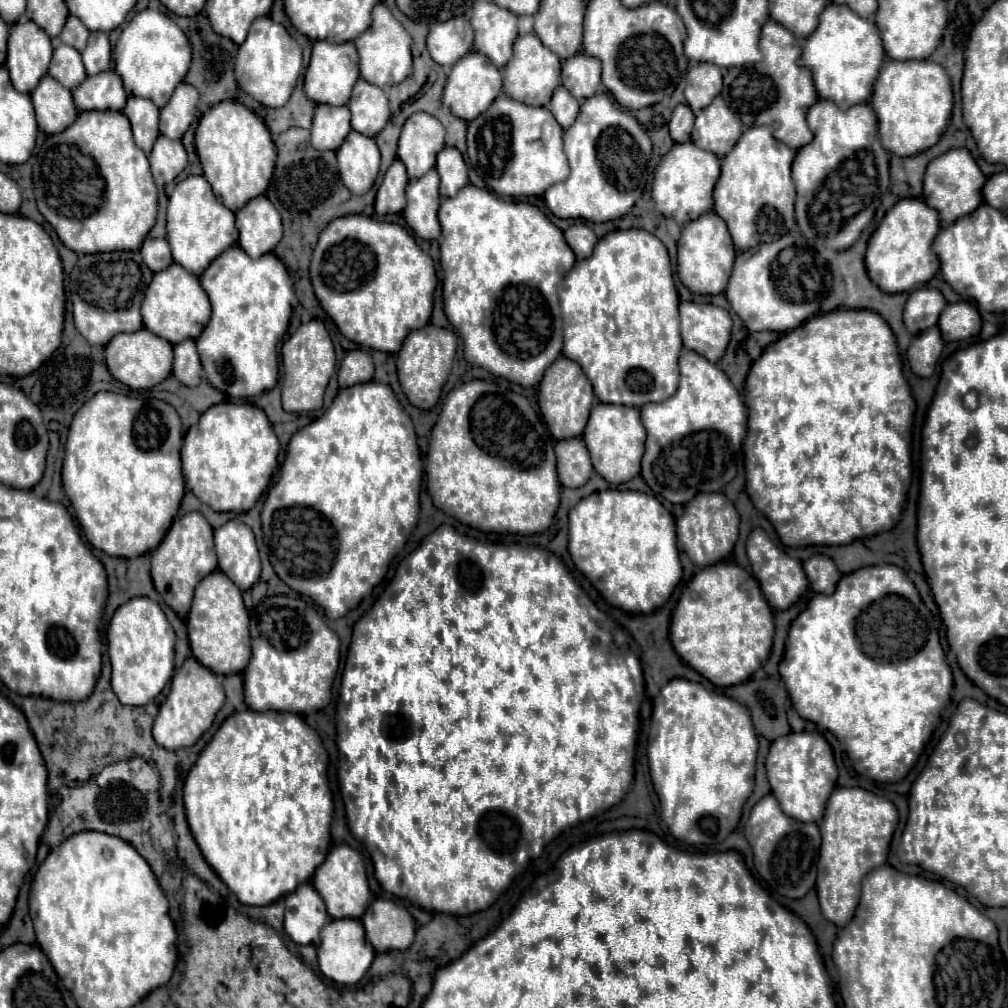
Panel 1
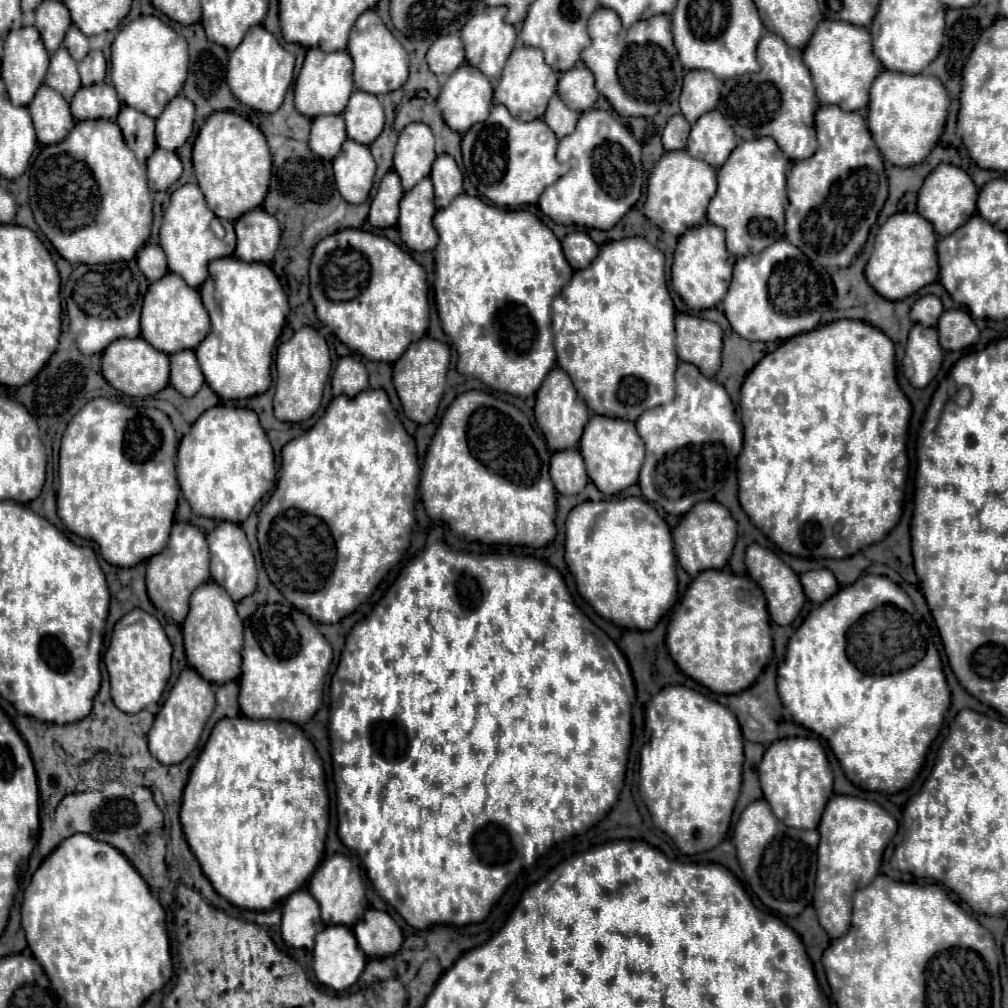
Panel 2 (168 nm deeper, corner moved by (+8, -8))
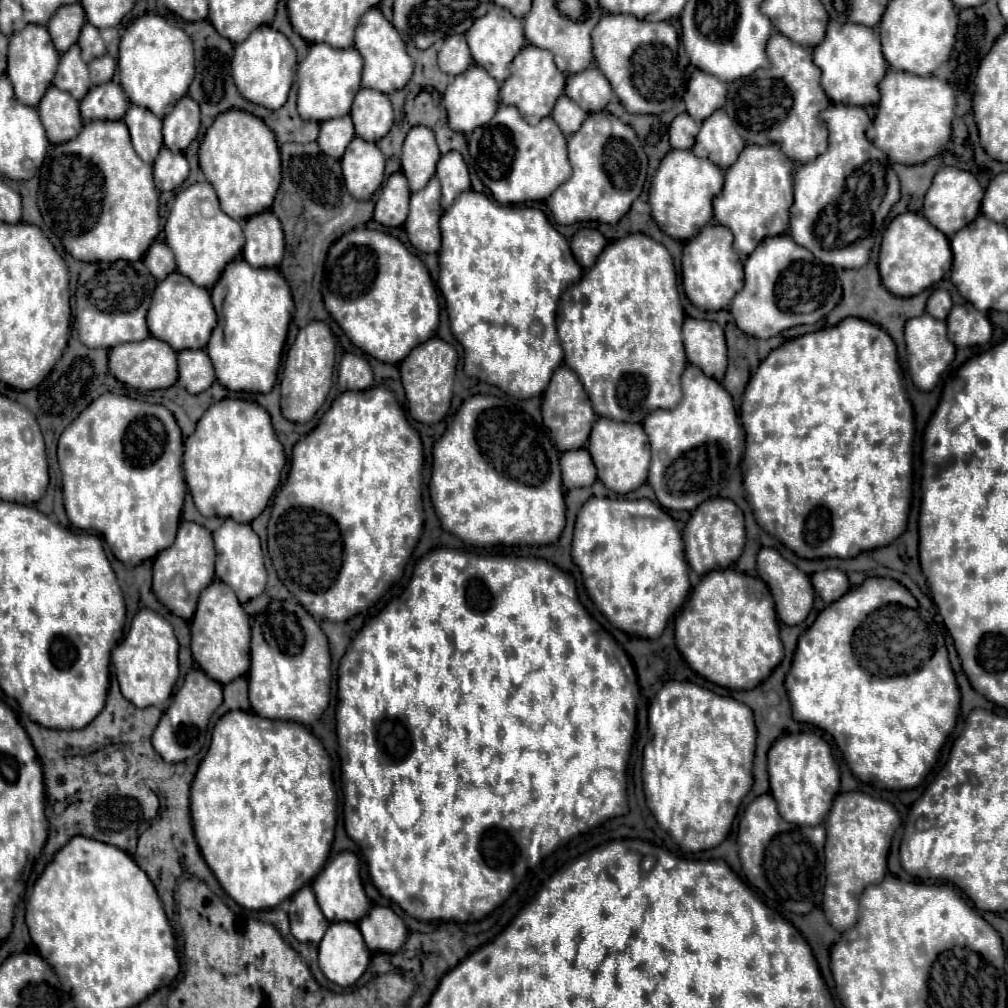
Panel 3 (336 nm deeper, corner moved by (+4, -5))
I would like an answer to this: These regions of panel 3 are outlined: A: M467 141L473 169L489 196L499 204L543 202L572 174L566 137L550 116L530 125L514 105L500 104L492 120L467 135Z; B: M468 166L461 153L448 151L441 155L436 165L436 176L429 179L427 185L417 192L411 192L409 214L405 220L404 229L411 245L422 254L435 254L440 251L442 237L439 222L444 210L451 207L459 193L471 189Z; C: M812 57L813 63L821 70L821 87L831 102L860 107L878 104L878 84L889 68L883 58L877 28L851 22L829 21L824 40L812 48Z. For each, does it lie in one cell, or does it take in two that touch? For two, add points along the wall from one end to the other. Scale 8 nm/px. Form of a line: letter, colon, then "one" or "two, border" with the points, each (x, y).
A: one
B: two, border (436, 176), (440, 186), (439, 204), (443, 210)
C: one

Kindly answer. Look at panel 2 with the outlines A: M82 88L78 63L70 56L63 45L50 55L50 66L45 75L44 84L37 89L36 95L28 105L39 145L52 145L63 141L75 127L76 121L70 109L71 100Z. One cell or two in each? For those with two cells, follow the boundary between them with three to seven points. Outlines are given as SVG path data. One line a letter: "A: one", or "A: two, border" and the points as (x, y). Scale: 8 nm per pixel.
A: two, border (44, 84), (46, 83), (58, 91), (69, 103)

